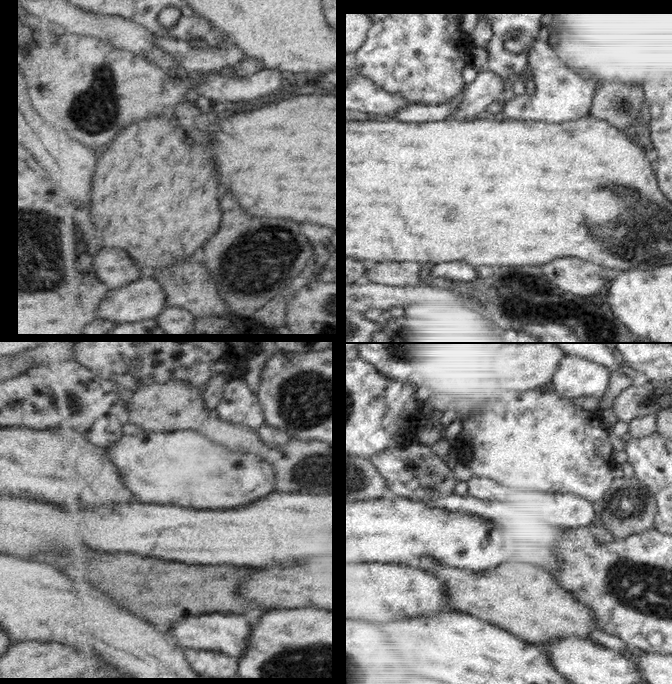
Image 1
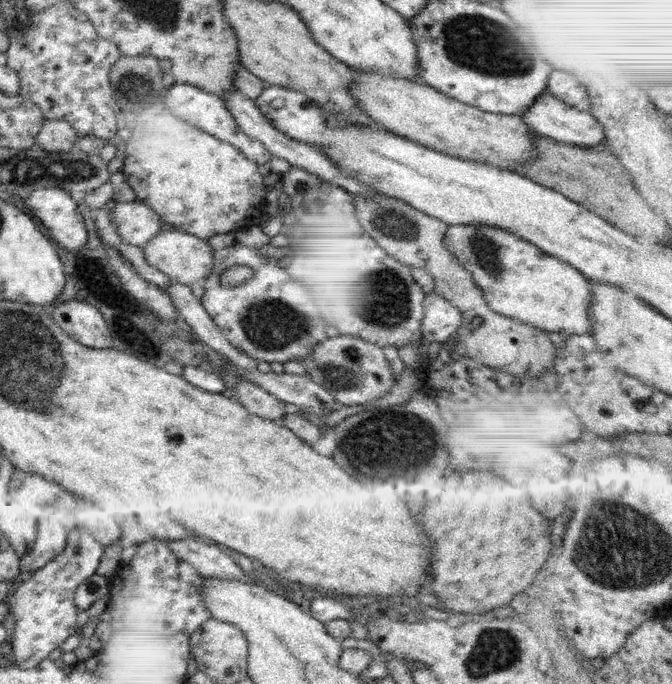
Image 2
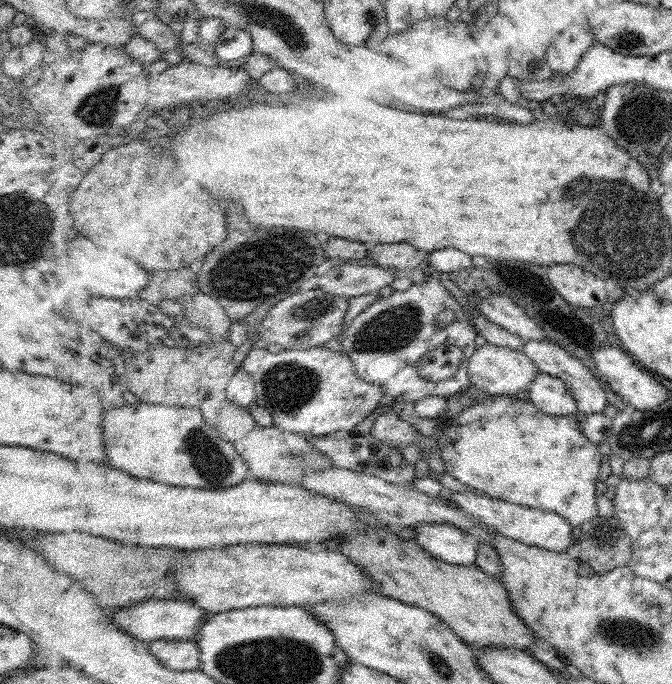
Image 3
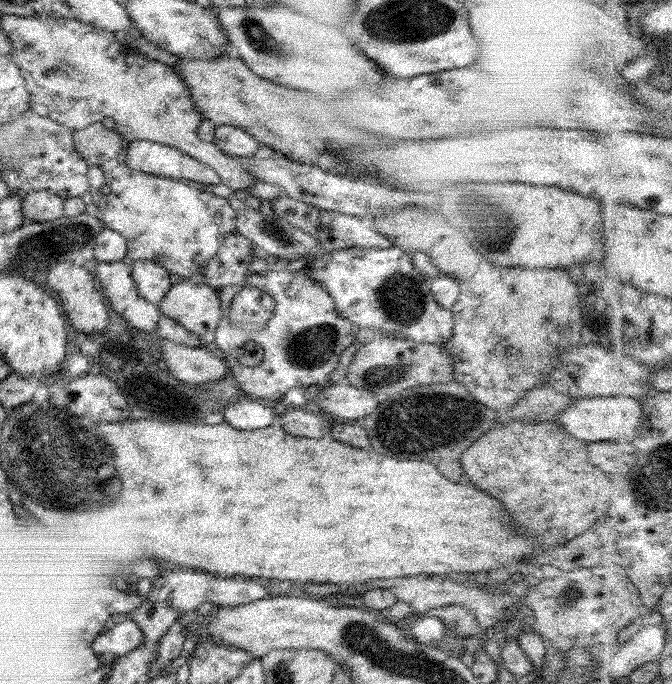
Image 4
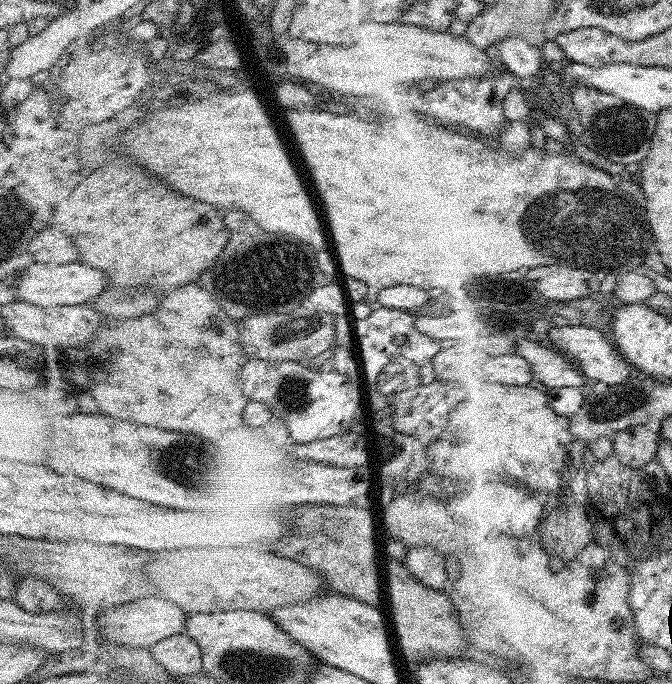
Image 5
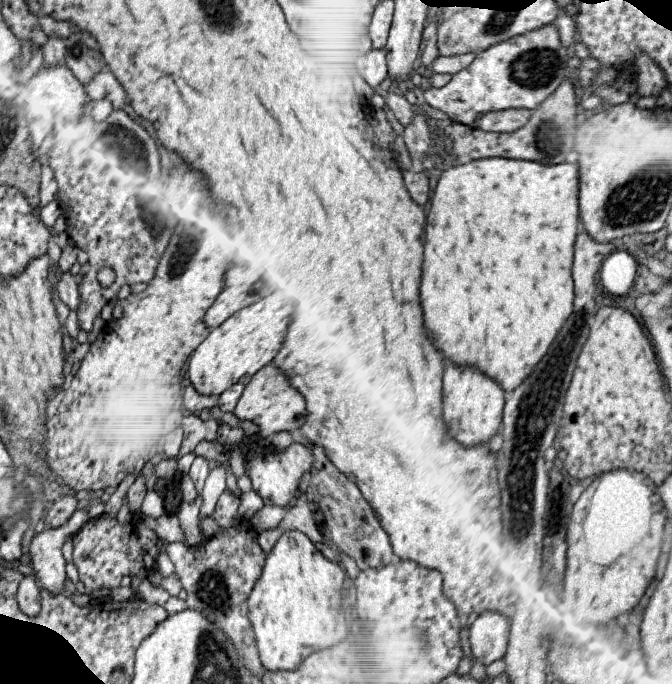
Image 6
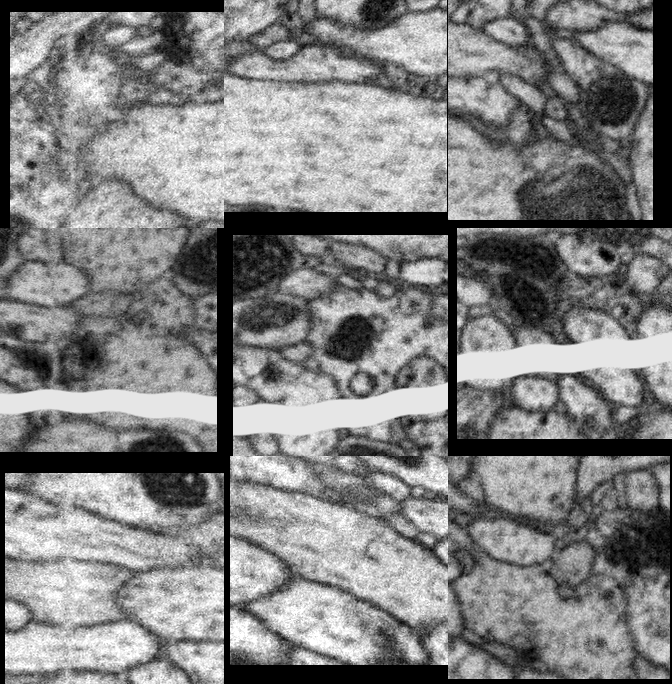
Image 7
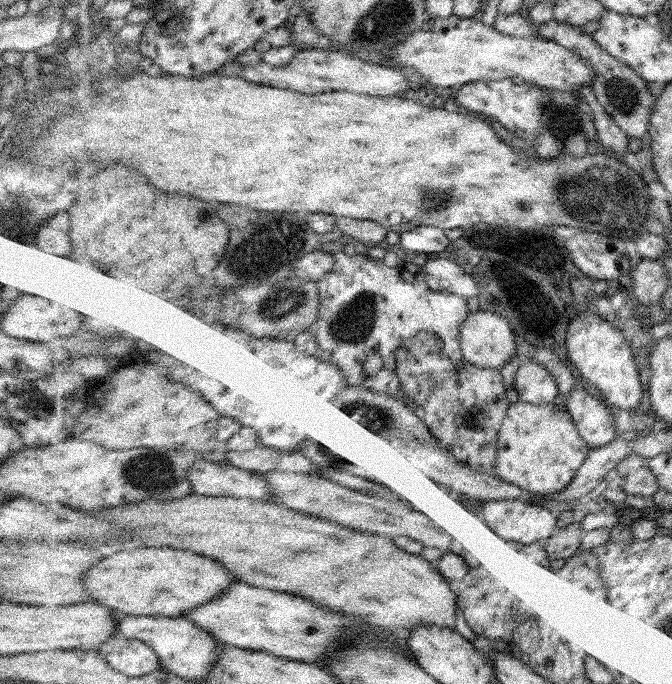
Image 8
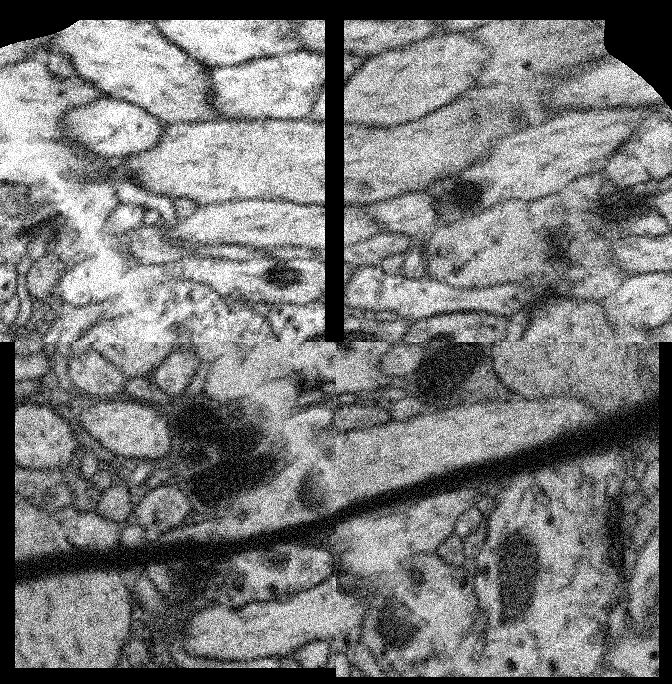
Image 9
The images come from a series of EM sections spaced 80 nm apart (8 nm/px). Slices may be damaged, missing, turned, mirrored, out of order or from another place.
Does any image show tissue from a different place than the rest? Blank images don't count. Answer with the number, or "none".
6

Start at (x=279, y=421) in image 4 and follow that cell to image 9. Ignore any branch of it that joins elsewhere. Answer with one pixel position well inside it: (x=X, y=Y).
(x=355, y=417)

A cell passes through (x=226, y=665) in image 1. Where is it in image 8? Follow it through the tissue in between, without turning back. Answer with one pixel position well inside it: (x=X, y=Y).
(x=132, y=657)

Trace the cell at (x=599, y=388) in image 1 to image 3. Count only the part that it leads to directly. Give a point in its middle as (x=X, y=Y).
(x=551, y=395)

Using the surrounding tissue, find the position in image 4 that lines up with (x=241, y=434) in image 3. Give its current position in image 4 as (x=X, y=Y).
(x=442, y=242)

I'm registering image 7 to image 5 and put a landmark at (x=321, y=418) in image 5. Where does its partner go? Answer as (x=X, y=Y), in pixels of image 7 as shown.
(x=312, y=442)

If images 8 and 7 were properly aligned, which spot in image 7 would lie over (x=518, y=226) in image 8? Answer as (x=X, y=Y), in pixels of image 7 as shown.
(x=515, y=232)

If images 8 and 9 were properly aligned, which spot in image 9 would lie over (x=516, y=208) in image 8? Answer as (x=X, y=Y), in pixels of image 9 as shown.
(x=243, y=513)

